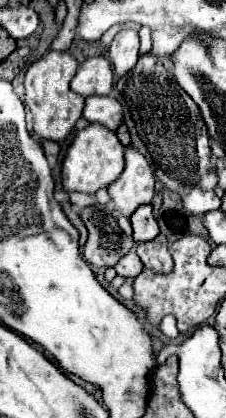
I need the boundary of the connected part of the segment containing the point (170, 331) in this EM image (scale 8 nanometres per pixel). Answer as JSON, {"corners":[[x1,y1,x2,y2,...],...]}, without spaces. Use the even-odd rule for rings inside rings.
{"corners":[[173,315,165,316,159,324,159,329,170,339,174,339,179,335,176,319]]}

